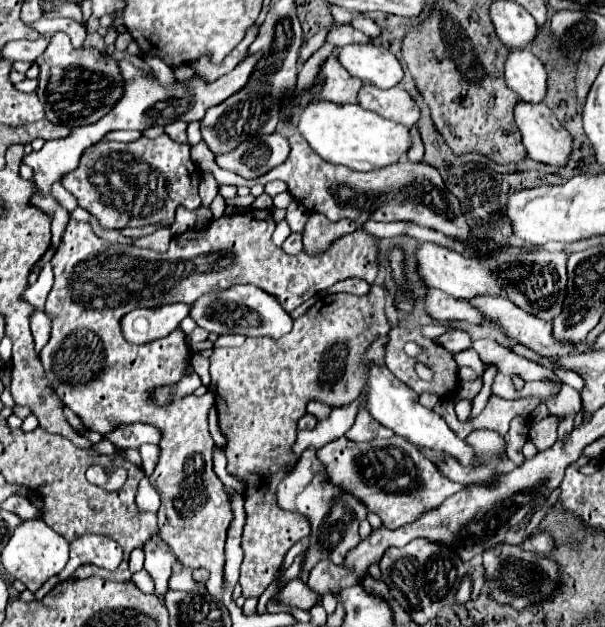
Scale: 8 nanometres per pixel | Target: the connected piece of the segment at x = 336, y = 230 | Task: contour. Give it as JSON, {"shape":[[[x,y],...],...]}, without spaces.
{"shape":[[[312,214],[308,218],[308,226],[302,236],[303,250],[311,256],[328,249],[330,244],[350,232],[356,230],[356,224],[352,220],[340,220],[340,222],[330,222],[326,216]]]}

